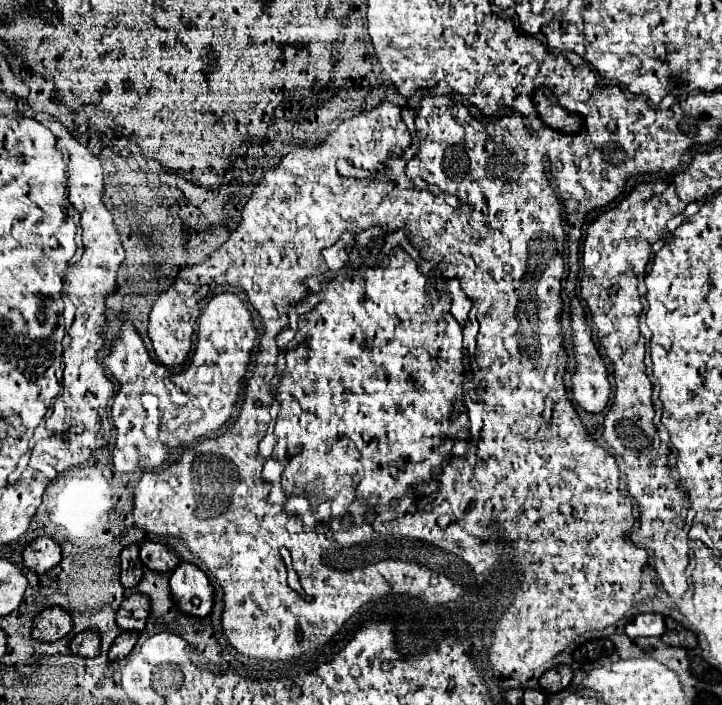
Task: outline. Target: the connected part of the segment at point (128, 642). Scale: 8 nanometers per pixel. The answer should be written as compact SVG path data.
M122 631L118 637L116 637L116 641L114 641L114 645L112 645L112 649L110 649L110 661L118 661L118 659L124 659L130 651L132 651L132 647L136 645L136 639L138 639L138 633L134 633L134 631Z

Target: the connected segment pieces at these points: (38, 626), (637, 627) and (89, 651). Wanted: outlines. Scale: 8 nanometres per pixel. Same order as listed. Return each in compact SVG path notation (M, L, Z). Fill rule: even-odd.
M50 607L34 619L32 635L38 641L58 641L72 631L72 617L60 607Z
M660 613L634 615L626 625L626 633L630 637L660 637L664 631L664 617Z
M82 631L70 641L70 649L80 657L96 657L100 649L98 635L94 631Z

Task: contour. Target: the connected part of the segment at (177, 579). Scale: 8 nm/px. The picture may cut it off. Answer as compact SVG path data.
M180 563L170 577L172 597L182 613L206 617L214 607L214 587L194 563Z

